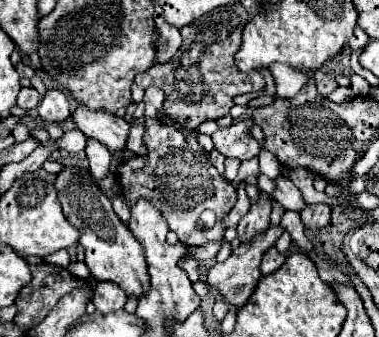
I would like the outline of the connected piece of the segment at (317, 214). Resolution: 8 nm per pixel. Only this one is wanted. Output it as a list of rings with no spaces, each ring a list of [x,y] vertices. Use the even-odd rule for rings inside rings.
[[[321,203],[321,205],[307,205],[301,211],[301,221],[307,229],[323,229],[329,223],[331,217],[331,207]]]

